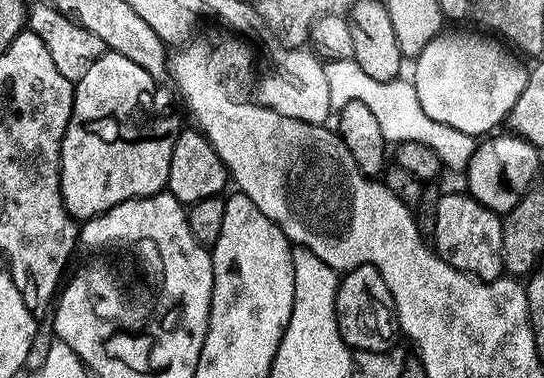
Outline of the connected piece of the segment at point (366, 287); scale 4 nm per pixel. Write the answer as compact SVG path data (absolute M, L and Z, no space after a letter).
M360 264L339 279L334 313L347 348L360 352L385 352L391 347L390 339L395 329L386 328L392 324L390 291L371 264Z

